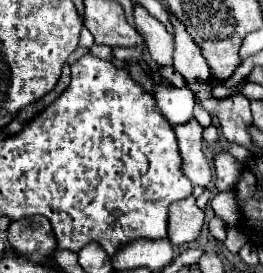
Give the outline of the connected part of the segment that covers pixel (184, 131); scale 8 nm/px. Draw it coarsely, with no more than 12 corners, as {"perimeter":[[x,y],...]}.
{"perimeter":[[192,118],[174,128],[182,172],[206,188],[212,170],[202,152],[202,128]]}

